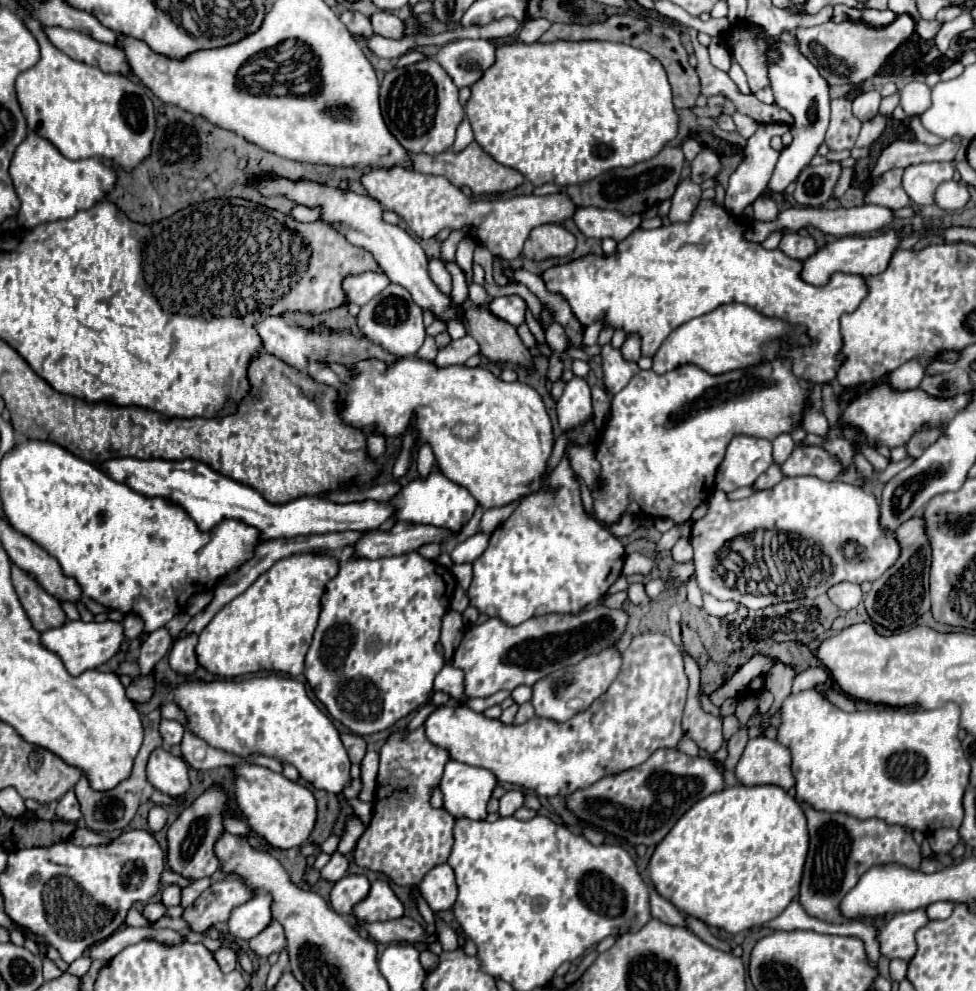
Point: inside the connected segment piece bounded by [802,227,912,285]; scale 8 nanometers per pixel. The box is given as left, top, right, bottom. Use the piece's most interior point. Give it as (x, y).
(865, 256)

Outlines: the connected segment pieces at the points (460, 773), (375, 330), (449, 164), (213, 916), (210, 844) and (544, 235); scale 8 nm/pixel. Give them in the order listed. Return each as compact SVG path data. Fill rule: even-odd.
M448 761L440 779L444 809L458 817L486 819L486 803L496 787L496 779L488 769L472 767L458 761Z
M390 283L380 295L376 295L372 301L360 307L356 325L366 339L370 339L372 343L380 345L382 349L386 349L396 357L416 355L416 351L422 347L422 341L426 337L424 323L422 323L422 309L414 303L414 299L404 287L394 283ZM392 295L396 295L394 301L392 301Z
M472 141L460 153L454 153L452 149L448 149L444 153L438 153L438 155L418 153L418 155L414 155L414 163L418 163L418 167L414 167L416 171L430 173L430 175L442 175L442 177L450 179L450 183L454 183L456 187L468 187L476 195L490 195L490 193L510 191L510 189L518 187L524 181L524 177L516 169L510 169L510 167L500 165L476 141Z
M238 879L214 881L192 905L182 913L182 919L196 933L204 933L216 923L224 923L230 917L230 911L248 899L254 897L254 891L246 891Z
M208 789L200 795L192 805L188 805L182 815L168 827L168 851L166 861L168 867L186 877L188 881L196 881L202 877L212 877L220 867L218 859L214 859L214 839L218 839L218 831L222 831L222 813L228 811L226 795L222 789Z
M540 225L530 231L524 243L524 255L534 261L544 261L550 257L568 257L576 247L576 237L562 225Z

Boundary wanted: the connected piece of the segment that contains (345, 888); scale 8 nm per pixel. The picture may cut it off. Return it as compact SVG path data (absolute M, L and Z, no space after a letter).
M346 875L332 887L330 903L338 913L350 913L370 893L370 881L366 875Z

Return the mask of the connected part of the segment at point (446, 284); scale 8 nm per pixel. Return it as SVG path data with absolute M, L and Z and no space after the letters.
M430 261L428 275L440 293L450 295L450 277L448 277L448 269L444 267L444 261Z

